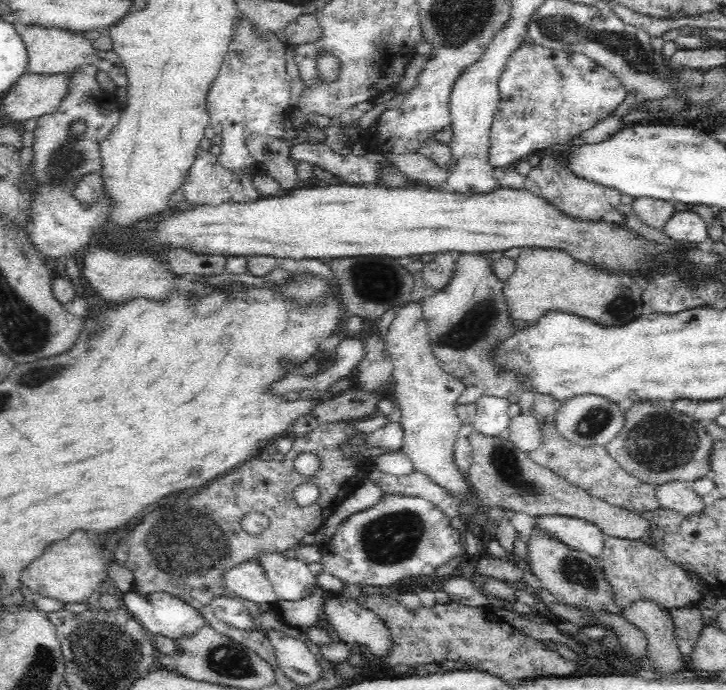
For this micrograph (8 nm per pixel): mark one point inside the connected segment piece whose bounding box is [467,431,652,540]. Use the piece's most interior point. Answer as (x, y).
(502, 475)

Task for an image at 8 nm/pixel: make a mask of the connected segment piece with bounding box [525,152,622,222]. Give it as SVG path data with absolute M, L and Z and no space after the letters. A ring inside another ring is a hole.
M553 152L543 153L539 165L530 169L526 176L525 188L544 199L556 211L581 221L603 220L622 207L618 191L579 179L558 163L558 156L554 155Z

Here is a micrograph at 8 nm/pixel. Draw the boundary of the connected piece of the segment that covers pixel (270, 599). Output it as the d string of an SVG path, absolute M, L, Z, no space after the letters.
M255 559L237 564L229 572L224 573L218 582L222 587L226 587L226 590L254 603L267 602L274 605L277 601L272 584Z

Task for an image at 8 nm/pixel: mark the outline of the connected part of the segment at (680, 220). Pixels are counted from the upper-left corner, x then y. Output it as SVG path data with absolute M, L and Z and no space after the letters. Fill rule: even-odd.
M676 211L662 229L666 236L674 240L707 246L710 242L706 222L693 211Z

